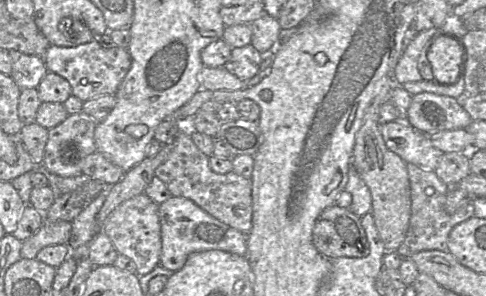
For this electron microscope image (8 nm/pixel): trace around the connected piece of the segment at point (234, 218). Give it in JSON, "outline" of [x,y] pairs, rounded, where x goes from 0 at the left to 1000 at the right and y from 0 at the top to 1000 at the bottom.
{"outline":[[[381,416],[350,483],[352,507],[340,547],[319,578],[319,595],[340,618],[360,666],[395,676],[428,723],[461,757],[510,794],[519,770],[519,615],[479,578],[451,588],[432,568],[432,530],[414,514],[393,466],[395,436]]]}

